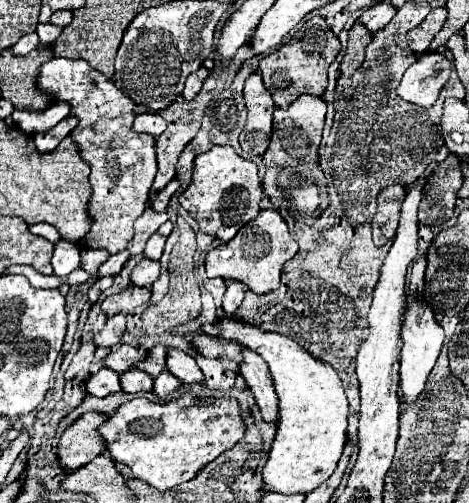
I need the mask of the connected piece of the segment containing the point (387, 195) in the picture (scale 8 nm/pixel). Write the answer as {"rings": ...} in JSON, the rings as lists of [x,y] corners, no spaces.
{"rings":[[[391,185],[377,195],[377,213],[373,215],[371,221],[375,245],[385,245],[395,237],[403,199],[405,199],[403,185]]]}

